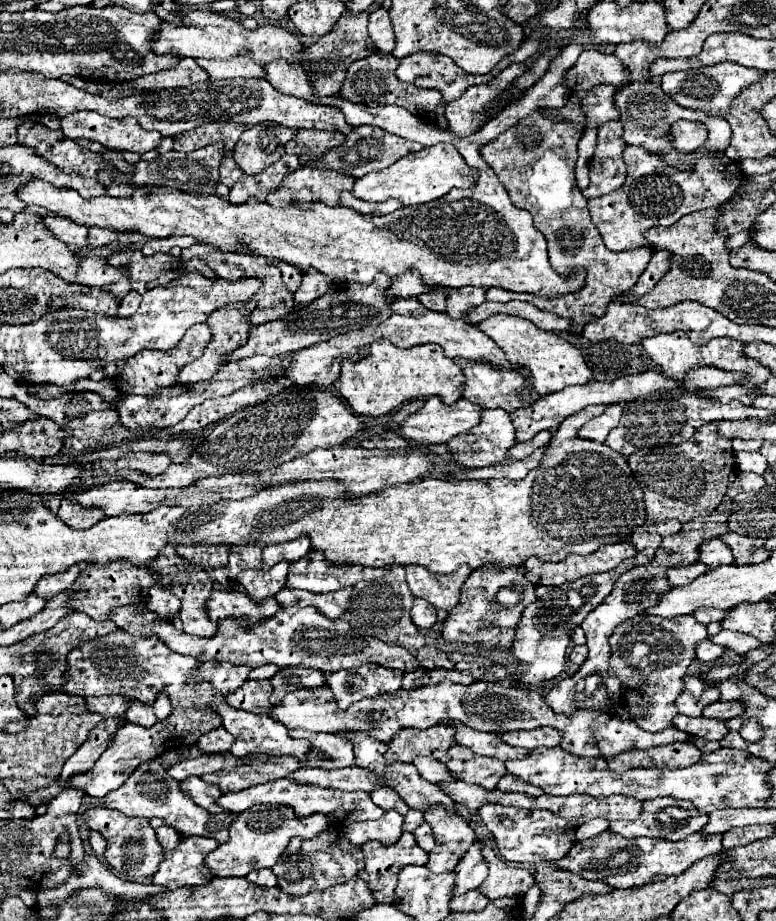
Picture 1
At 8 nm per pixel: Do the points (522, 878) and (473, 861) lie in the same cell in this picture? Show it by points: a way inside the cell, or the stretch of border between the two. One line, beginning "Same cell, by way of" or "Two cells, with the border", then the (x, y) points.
Two cells, with the border (477, 840), (481, 843), (484, 861), (489, 869), (488, 876), (477, 890)

